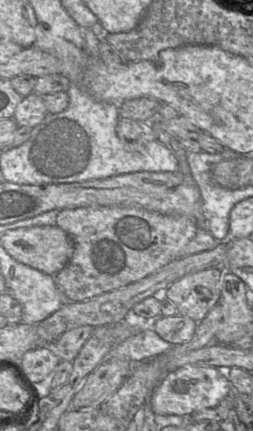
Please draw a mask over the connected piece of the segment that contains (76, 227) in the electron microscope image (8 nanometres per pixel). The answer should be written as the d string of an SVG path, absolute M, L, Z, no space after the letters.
M131 206L61 210L56 226L70 236L74 246L69 262L53 276L57 287L72 302L124 287L183 257L185 246L198 230L189 216L160 214Z

